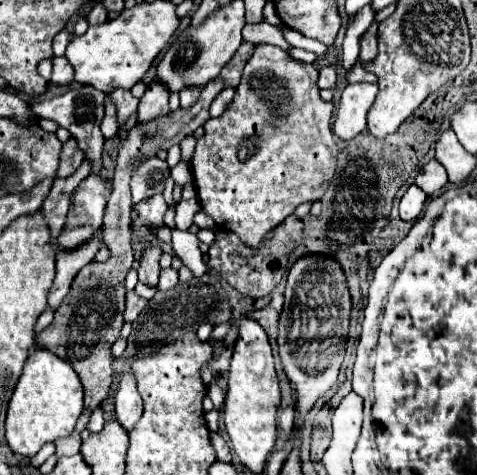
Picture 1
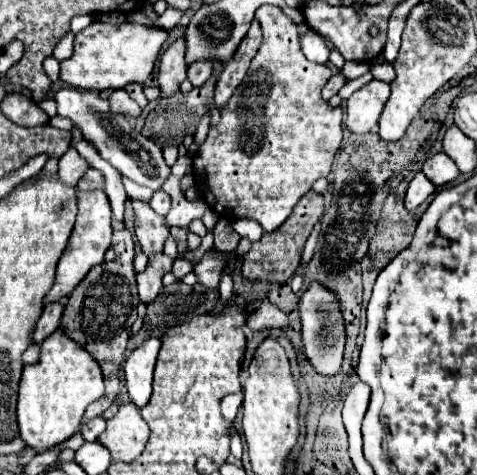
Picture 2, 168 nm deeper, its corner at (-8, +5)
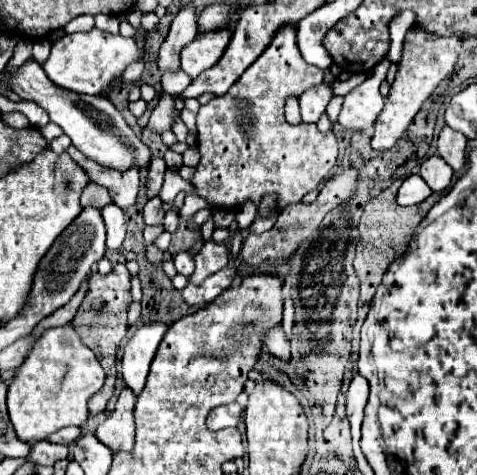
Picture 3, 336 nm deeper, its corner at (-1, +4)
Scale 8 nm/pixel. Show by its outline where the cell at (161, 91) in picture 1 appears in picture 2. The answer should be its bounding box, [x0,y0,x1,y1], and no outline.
[158,38,186,96]

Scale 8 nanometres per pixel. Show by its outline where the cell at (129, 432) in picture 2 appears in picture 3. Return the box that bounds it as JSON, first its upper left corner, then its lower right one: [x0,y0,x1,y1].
[95,387,137,451]

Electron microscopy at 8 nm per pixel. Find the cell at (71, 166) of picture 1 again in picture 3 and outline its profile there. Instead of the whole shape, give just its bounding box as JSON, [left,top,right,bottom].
[81,183,111,209]

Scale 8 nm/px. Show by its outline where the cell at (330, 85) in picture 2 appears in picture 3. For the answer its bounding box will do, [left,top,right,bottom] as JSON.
[301,83,331,123]

